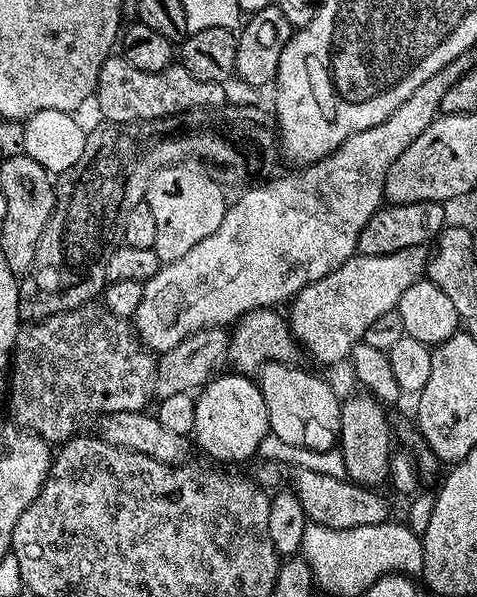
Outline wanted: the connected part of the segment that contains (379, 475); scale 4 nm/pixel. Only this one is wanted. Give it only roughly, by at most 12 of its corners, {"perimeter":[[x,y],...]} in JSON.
{"perimeter":[[370,392],[340,403],[346,479],[372,490],[391,475],[393,428]]}

